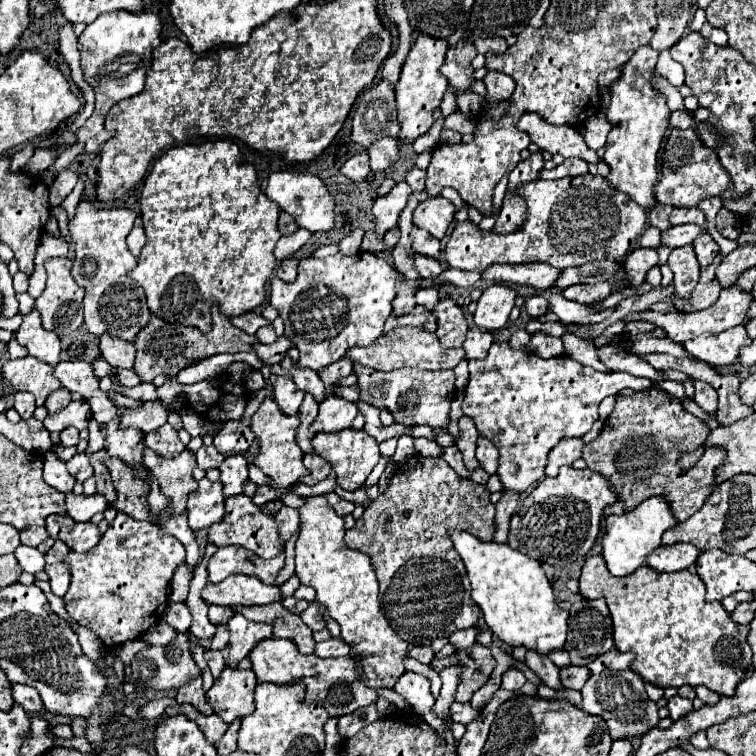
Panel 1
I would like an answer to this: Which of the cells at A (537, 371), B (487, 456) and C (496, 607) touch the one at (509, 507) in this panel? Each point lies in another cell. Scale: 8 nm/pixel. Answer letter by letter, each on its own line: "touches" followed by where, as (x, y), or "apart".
A: touches (512, 491)
B: apart
C: touches (499, 543)

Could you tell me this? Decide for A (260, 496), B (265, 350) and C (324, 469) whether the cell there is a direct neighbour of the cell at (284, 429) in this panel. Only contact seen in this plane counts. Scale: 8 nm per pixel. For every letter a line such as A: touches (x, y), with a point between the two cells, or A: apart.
A: touches (278, 488)
B: apart
C: touches (304, 466)

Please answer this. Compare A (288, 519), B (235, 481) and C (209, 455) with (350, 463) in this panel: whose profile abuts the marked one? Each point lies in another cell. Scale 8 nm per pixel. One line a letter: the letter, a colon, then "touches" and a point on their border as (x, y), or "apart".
A: apart
B: apart
C: apart

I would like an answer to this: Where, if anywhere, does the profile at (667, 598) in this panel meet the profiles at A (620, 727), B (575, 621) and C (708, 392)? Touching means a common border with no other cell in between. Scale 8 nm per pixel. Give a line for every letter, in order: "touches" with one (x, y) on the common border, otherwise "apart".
A: touches (637, 673)
B: touches (609, 613)
C: apart

